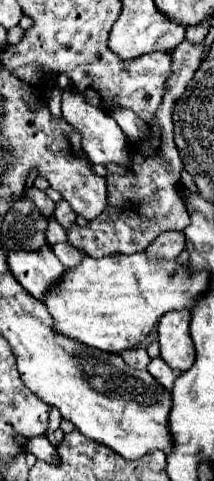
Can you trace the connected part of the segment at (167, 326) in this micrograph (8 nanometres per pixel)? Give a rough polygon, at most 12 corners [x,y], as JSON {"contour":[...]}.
{"contour":[[190,310],[158,322],[160,356],[180,372],[194,364]]}

